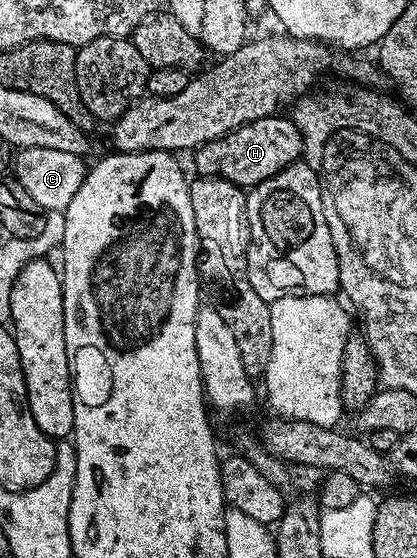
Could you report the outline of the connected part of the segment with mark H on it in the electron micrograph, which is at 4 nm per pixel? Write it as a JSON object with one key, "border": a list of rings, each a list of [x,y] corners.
{"border":[[[275,115],[256,119],[247,125],[218,137],[207,145],[199,145],[193,154],[197,172],[203,177],[223,177],[233,185],[253,187],[274,177],[281,169],[295,164],[303,156],[302,132],[296,128],[289,116]]]}

